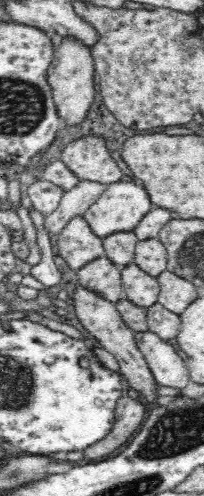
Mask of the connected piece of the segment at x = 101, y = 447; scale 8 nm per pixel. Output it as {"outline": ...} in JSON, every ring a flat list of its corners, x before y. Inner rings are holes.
{"outline":[[122,395,115,406,115,423,112,430,101,441,88,446,82,452,88,458,102,458,118,450,122,444,126,444,132,434,140,429,140,425,146,418,146,406,137,398]]}

